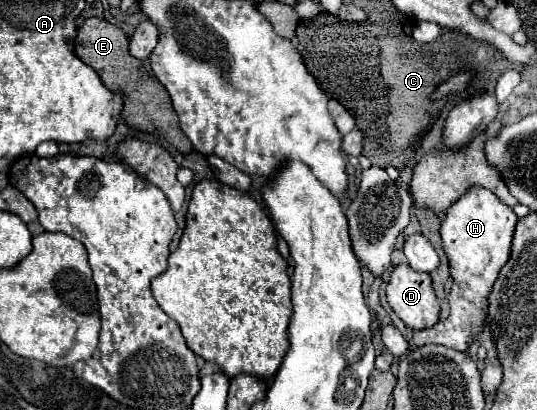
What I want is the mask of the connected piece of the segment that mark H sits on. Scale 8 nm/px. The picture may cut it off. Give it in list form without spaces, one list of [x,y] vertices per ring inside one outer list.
[[[471,187],[457,203],[453,203],[445,211],[441,223],[441,247],[449,259],[449,271],[453,277],[453,287],[447,297],[451,313],[445,321],[439,321],[435,327],[415,331],[413,343],[417,347],[435,343],[467,353],[477,335],[483,333],[487,321],[487,295],[491,293],[491,287],[499,277],[499,271],[511,255],[515,225],[517,215],[513,213],[513,209],[501,203],[489,189],[483,187]]]

